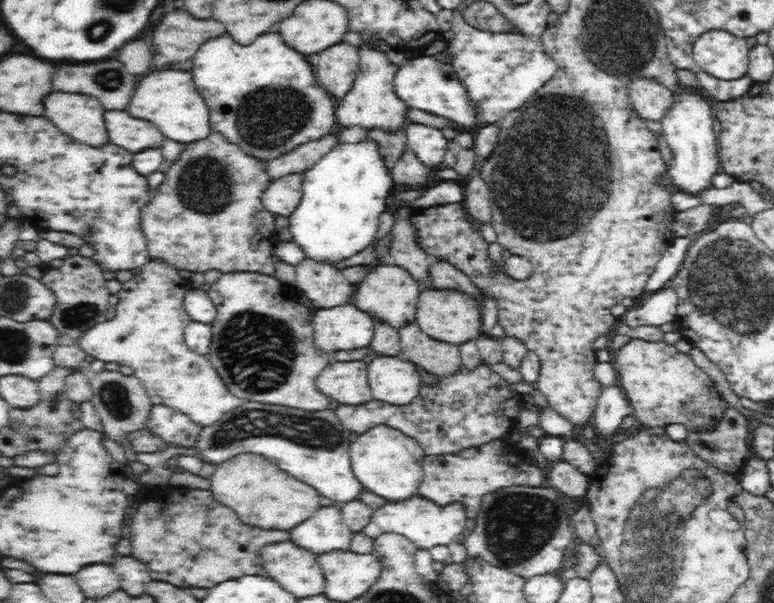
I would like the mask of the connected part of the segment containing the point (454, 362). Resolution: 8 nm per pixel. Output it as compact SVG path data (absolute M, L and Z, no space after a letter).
M416 323L401 328L399 335L402 359L434 374L438 380L456 375L463 367L459 347L431 339Z

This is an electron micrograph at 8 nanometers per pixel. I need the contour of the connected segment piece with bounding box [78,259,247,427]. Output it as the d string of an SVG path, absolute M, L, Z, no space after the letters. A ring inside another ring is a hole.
M153 259L140 274L122 283L117 293L116 316L95 324L79 342L79 347L96 360L116 362L132 368L132 376L142 381L154 405L188 415L192 423L209 427L225 414L246 404L234 396L212 368L207 355L194 352L185 341L185 328L192 322L186 311L186 295L194 289L189 276L164 261Z

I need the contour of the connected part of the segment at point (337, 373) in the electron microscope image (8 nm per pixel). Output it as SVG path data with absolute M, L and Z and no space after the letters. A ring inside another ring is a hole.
M365 361L330 363L317 378L317 389L340 405L357 407L374 400Z

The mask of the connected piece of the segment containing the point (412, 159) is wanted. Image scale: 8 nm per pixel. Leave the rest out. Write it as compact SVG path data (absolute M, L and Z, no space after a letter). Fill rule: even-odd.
M410 148L402 152L402 156L391 170L394 184L409 185L412 188L424 188L428 182L429 173L432 171L431 167L424 164Z

